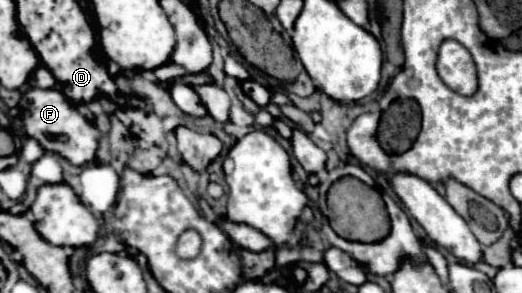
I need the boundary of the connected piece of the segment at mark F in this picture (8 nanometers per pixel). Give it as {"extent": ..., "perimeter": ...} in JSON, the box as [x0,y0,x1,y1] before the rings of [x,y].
{"extent":[19,89,99,165],"perimeter":[[[29,89],[21,101],[19,101],[19,111],[21,111],[21,123],[23,131],[33,137],[45,151],[57,153],[65,157],[71,165],[85,165],[95,159],[97,151],[97,141],[99,141],[99,131],[97,127],[87,121],[75,105],[71,105],[65,95],[57,89]]]}

